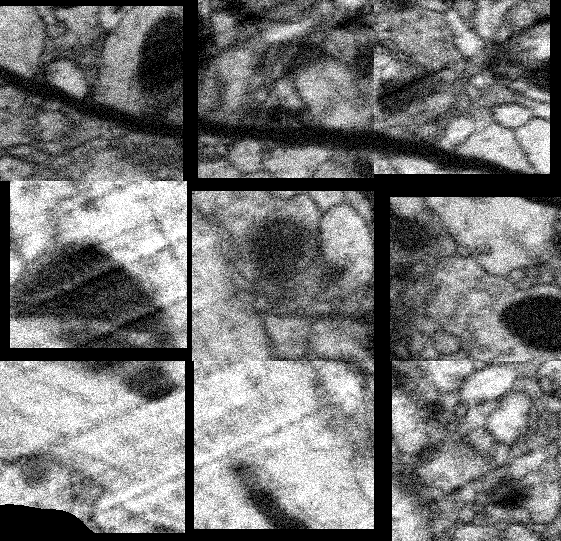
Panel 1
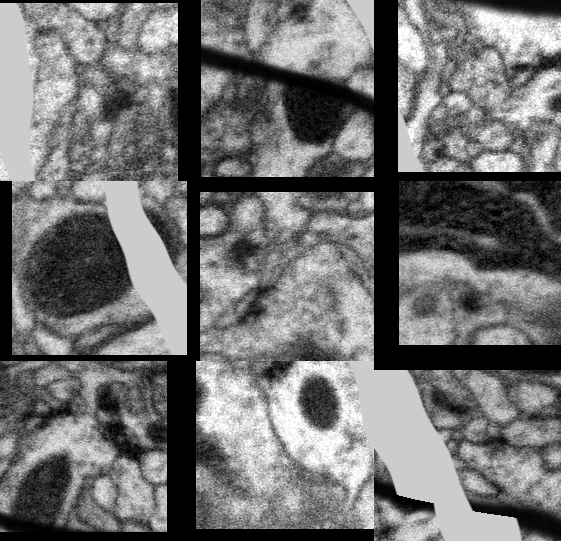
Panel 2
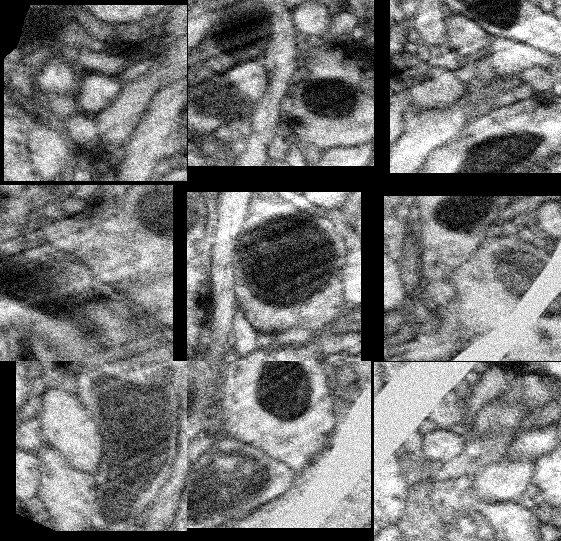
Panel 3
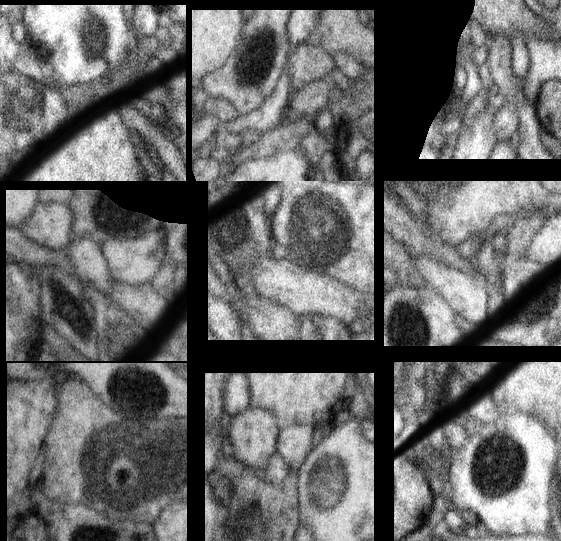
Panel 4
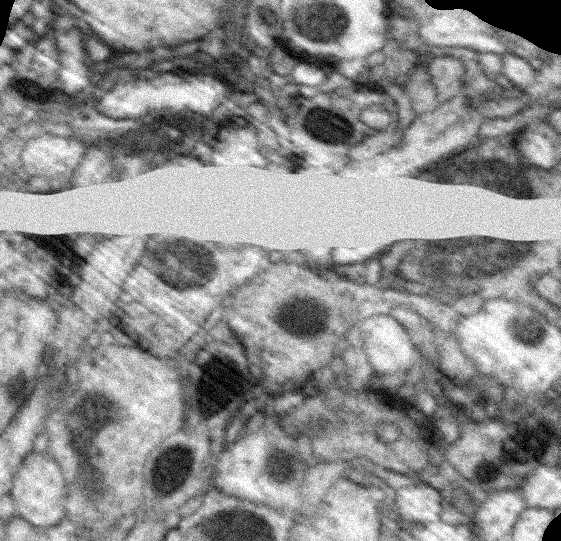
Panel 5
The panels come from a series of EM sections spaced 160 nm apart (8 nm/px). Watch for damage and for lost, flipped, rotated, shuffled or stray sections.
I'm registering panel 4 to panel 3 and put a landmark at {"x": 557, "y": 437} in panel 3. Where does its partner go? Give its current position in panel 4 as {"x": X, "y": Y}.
{"x": 102, "y": 271}

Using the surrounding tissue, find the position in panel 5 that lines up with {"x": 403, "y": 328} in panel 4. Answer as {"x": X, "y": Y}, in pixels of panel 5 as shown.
{"x": 332, "y": 126}

